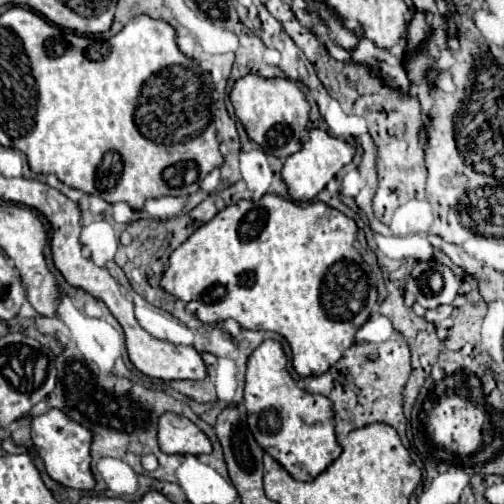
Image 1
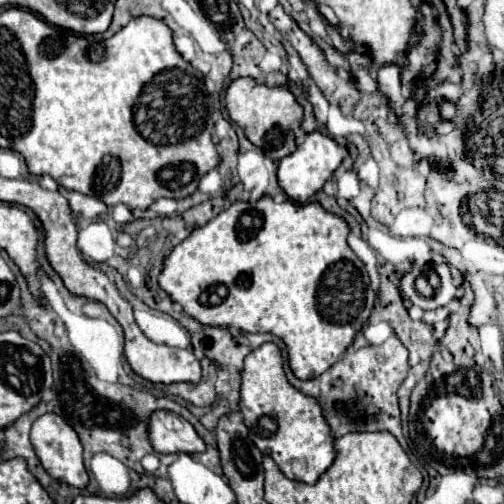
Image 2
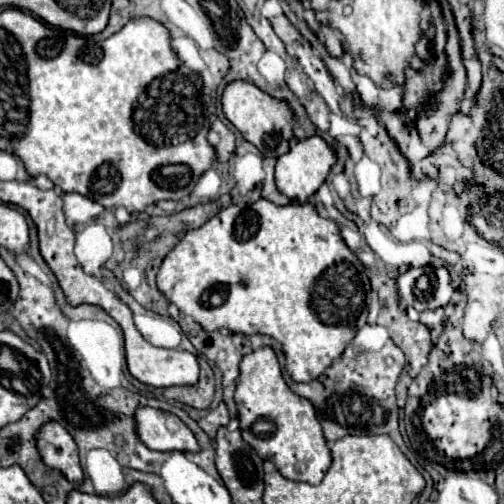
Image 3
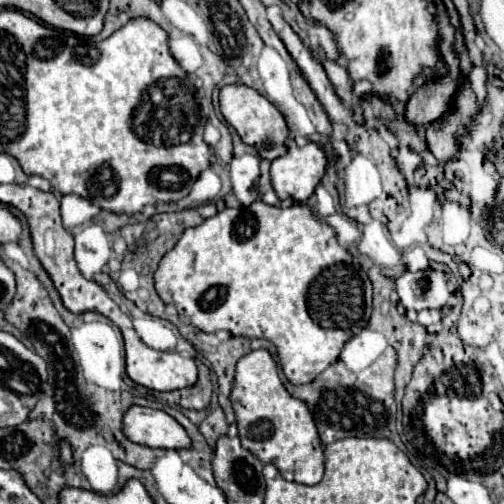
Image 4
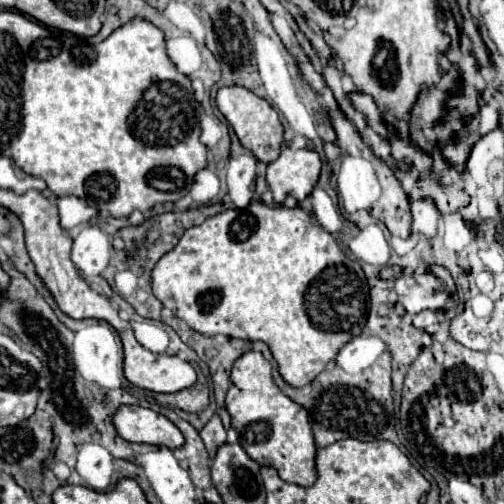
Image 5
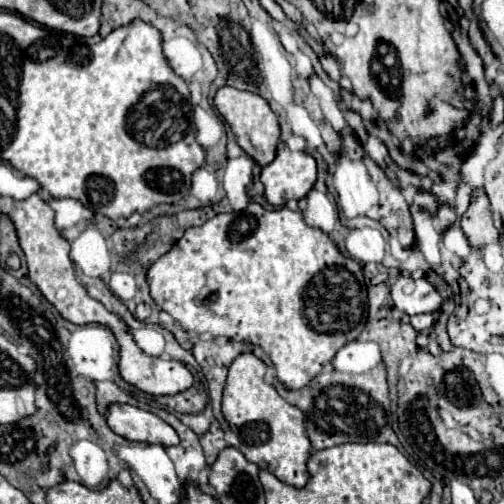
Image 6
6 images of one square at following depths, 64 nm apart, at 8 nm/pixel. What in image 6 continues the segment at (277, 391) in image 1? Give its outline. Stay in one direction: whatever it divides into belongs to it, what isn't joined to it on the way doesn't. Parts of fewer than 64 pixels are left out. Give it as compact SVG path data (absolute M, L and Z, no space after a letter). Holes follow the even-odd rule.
M240 354L228 372L222 412L232 432L236 432L240 438L240 452L250 462L254 462L258 468L274 472L278 480L290 486L304 488L310 478L306 464L312 452L312 444L304 428L304 414L300 408L288 404L272 384L264 382L266 370L266 364L256 354Z

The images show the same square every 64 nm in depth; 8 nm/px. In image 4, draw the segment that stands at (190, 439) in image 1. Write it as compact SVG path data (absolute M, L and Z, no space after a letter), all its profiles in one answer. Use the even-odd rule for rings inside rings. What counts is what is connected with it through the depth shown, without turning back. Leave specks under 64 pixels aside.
M142 406L128 408L124 414L124 432L132 442L150 448L192 448L192 440L182 424L176 424L176 420L162 410Z

